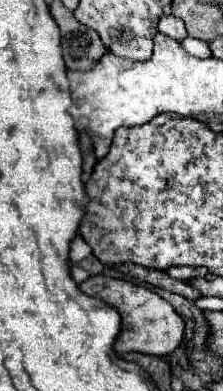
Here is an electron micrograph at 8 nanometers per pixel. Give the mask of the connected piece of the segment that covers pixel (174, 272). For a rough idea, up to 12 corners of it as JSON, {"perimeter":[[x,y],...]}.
{"perimeter":[[169,267],[165,273],[179,281],[207,275],[205,267]]}

